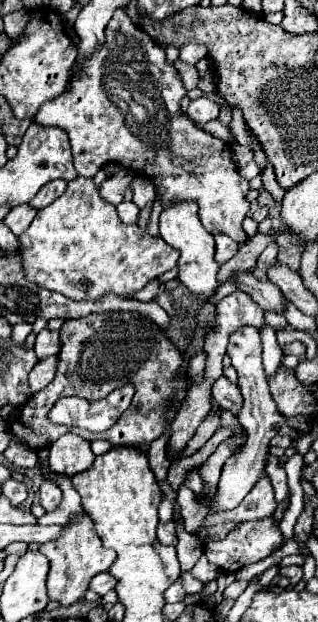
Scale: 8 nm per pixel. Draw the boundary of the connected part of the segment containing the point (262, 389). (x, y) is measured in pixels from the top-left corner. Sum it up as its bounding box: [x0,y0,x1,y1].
[210,327,298,513]

